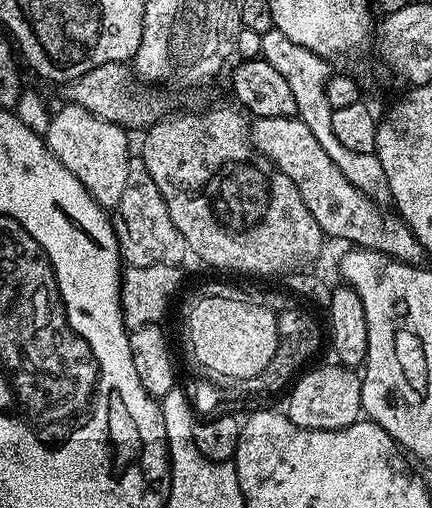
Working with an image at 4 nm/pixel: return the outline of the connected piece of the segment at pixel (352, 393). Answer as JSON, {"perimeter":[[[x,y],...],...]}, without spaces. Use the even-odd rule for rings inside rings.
{"perimeter":[[[331,363],[325,368],[309,367],[291,385],[290,391],[287,393],[289,396],[286,415],[290,418],[290,422],[294,422],[294,426],[302,426],[306,430],[338,430],[355,424],[357,420],[361,419],[361,373],[343,367],[339,363]]]}

